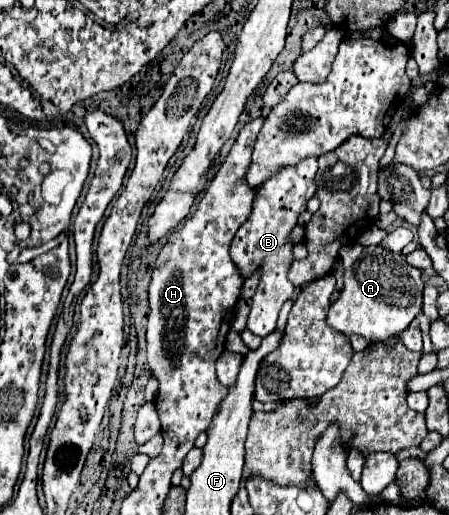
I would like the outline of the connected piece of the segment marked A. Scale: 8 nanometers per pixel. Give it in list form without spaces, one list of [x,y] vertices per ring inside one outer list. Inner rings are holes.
[[[350,244],[344,246],[344,250],[340,250],[340,260],[344,264],[344,290],[340,292],[340,298],[334,302],[334,306],[330,306],[328,310],[328,324],[346,334],[360,334],[366,340],[386,340],[396,332],[402,332],[410,326],[410,322],[416,318],[416,314],[422,310],[422,290],[424,290],[424,282],[422,282],[422,274],[418,268],[410,266],[402,254],[398,252],[388,252],[382,246],[360,246],[360,244]]]

